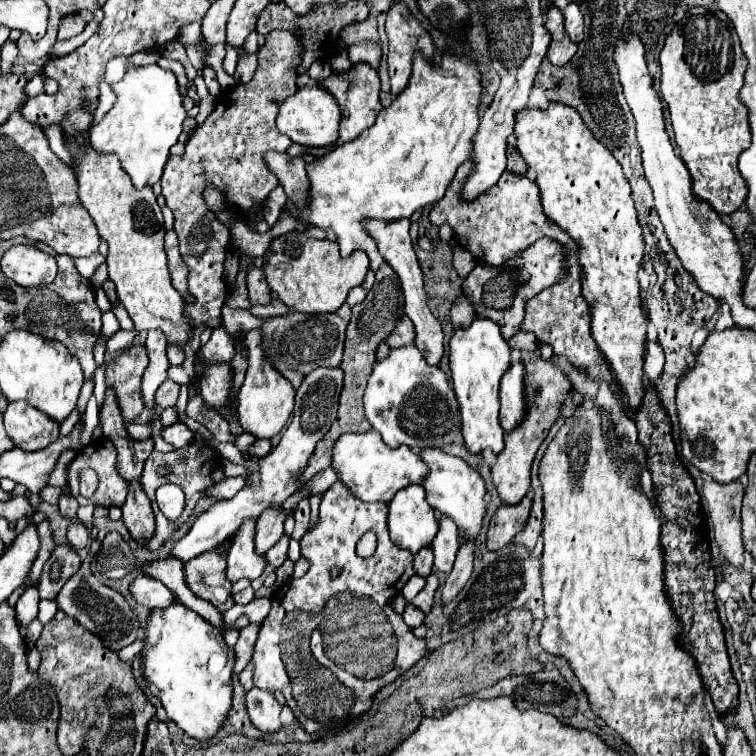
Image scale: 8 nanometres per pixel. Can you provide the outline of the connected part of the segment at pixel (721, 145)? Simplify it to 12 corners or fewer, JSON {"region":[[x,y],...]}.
{"region":[[717,7],[665,37],[661,97],[717,213],[745,203],[747,59]]}

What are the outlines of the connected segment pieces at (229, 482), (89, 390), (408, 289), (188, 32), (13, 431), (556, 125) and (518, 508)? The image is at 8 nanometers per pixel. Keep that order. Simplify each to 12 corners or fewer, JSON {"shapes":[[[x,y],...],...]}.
{"shapes":[[[227,477],[207,489],[207,497],[231,499],[245,487],[243,477]],[[85,380],[76,405],[81,415],[93,394],[94,382]],[[363,219],[383,261],[401,279],[415,347],[429,365],[443,355],[443,331],[427,307],[411,219]],[[189,23],[181,29],[179,41],[189,47],[203,43],[201,25]],[[27,401],[9,403],[5,431],[23,451],[45,449],[59,425]],[[561,103],[515,119],[545,215],[581,251],[591,333],[643,399],[631,187]],[[533,491],[521,503],[501,505],[487,533],[499,551],[525,527]]]}

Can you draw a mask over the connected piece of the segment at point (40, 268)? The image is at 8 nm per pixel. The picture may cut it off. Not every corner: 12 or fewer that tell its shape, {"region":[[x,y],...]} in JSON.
{"region":[[27,247],[8,249],[2,271],[23,287],[51,283],[53,257]]}

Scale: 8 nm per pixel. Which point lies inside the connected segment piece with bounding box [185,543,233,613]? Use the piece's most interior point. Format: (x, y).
(205, 574)

